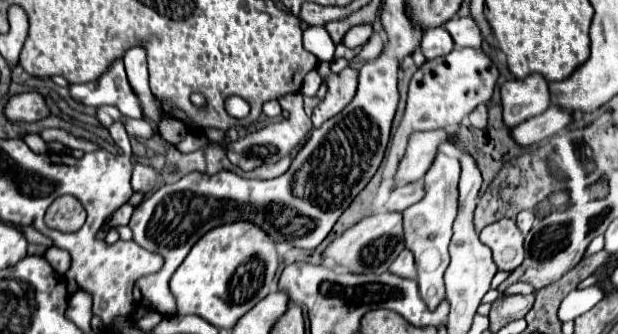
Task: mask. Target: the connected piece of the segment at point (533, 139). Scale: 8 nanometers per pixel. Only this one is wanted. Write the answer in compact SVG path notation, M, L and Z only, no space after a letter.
M550 106L540 116L530 118L530 120L518 124L510 134L512 134L512 138L514 138L514 142L518 146L528 148L528 146L534 146L534 144L554 136L556 132L566 128L570 120L572 120L572 116L568 112L562 112L560 108Z

